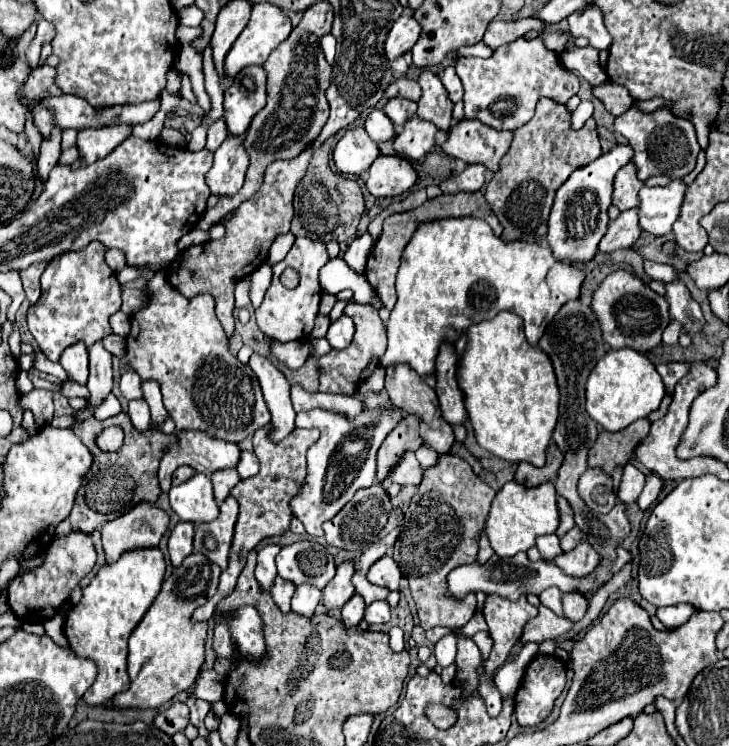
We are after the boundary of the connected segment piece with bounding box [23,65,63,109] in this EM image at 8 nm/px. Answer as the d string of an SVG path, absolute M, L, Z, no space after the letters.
M43 65L31 71L31 75L25 81L23 93L25 93L25 103L29 105L29 109L31 105L41 103L49 95L63 95L63 91L55 85L55 69L49 65Z

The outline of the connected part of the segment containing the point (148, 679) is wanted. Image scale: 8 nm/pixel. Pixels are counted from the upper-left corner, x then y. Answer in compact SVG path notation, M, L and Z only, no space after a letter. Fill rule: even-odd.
M191 553L163 581L159 595L128 641L127 672L131 687L125 693L115 695L113 703L117 709L157 709L193 685L205 657L207 623L191 623L191 615L215 593L219 575L221 569L215 563L209 563L205 555Z

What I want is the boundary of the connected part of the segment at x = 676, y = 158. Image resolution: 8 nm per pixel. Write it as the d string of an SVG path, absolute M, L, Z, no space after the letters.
M627 111L615 119L615 131L623 135L633 147L633 163L637 165L637 177L641 181L653 175L669 175L673 179L683 179L695 169L699 143L695 137L695 127L689 119L677 117L667 111L647 115Z

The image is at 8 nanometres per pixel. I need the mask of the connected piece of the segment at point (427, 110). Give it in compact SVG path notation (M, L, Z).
M423 71L419 75L417 83L423 89L421 99L417 101L417 115L423 121L433 123L437 129L449 131L453 103L447 97L447 91L445 91L441 79L435 73L431 73L431 71Z

